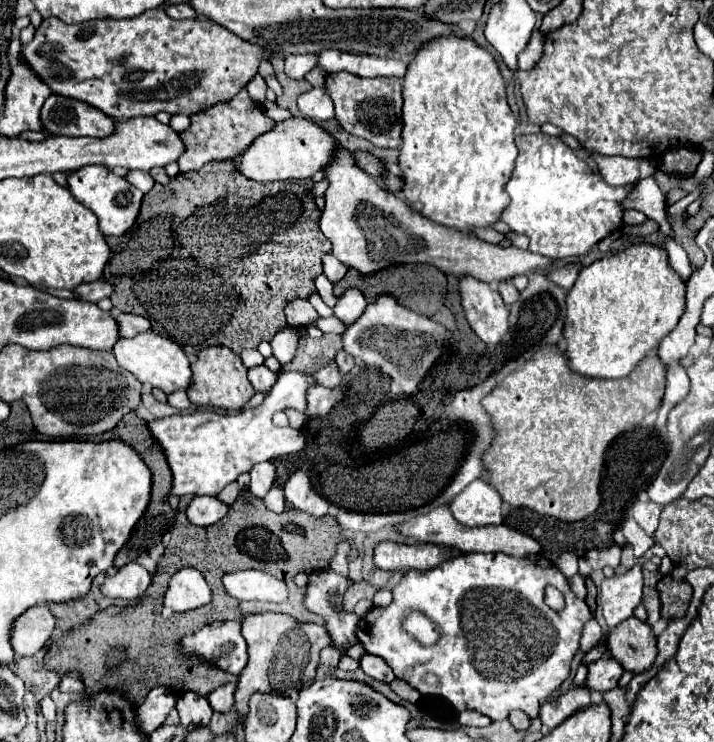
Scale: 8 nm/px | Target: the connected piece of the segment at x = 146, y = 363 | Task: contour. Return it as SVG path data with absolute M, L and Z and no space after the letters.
M151 330L141 332L133 338L119 338L117 344L113 346L113 356L117 358L119 366L129 370L141 384L161 388L165 394L171 394L173 390L179 390L179 388L187 388L191 382L191 368L189 368L189 360L183 354L183 350L171 340Z

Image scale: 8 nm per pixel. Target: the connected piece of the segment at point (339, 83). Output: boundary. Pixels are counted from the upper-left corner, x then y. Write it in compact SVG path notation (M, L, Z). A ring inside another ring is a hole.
M349 72L329 74L327 92L335 102L335 118L353 136L365 138L381 148L401 146L401 80L399 78L357 78Z

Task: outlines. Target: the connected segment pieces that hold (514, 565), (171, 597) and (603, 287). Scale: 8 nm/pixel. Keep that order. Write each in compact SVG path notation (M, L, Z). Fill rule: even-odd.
M459 554L457 558L453 560L445 560L441 564L437 564L435 568L429 568L429 570L407 570L401 578L401 582L393 588L393 602L387 606L387 608L373 608L359 624L357 628L357 640L361 642L361 646L365 648L365 652L369 654L375 654L379 658L383 658L391 670L395 672L397 678L403 678L409 686L413 686L417 692L421 692L423 696L441 696L445 700L449 700L453 704L453 708L457 712L463 712L463 710L475 710L475 712L481 712L485 716L489 716L491 720L503 720L509 716L511 710L523 710L527 712L531 718L537 718L539 716L539 706L545 702L545 698L555 692L561 682L569 676L569 666L571 666L571 660L573 656L577 654L579 650L579 640L581 640L581 628L583 628L583 622L587 622L591 618L591 610L589 606L579 600L569 584L567 584L567 578L543 556L533 556L533 558L513 558L513 556L507 556L507 554ZM545 586L555 586L557 590L563 592L565 596L565 610L563 612L553 612L545 602L543 602L543 592L545 592ZM405 610L419 610L423 612L425 616L433 618L433 622L439 624L443 636L437 644L433 646L419 646L411 636L405 634L405 630L401 628L401 618L405 614Z
M181 568L169 582L165 606L173 612L187 612L205 606L213 600L211 588L195 568Z
M641 242L615 256L601 258L583 268L577 282L567 294L567 320L563 336L567 340L565 354L571 370L589 378L623 378L627 376L649 350L657 348L685 314L687 282L671 268L669 254L651 242Z

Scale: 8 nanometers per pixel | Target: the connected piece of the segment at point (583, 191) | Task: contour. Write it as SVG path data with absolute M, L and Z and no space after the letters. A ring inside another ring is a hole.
M525 134L517 136L515 144L519 148L517 166L505 188L511 202L503 210L501 220L511 232L529 238L531 252L551 260L579 258L621 226L623 210L619 204L631 186L607 186L599 174L593 174L589 166L555 136Z

